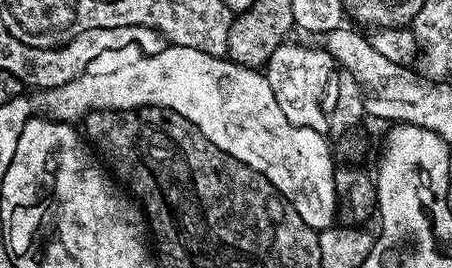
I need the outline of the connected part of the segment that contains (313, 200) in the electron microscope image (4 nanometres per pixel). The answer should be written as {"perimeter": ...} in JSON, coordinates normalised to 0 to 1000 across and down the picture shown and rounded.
{"perimeter":[[[374,164],[347,198],[310,205],[303,228],[292,228],[285,243],[265,243],[232,272],[212,269],[184,272],[126,332],[82,343],[77,418],[104,429],[117,451],[177,459],[208,407],[319,407],[327,392],[374,407],[429,459],[429,474],[438,474],[438,489],[447,489],[447,504],[456,504],[456,519],[465,519],[473,549],[500,563],[500,578],[577,646],[655,776],[659,802],[677,817],[684,847],[701,862],[737,851],[748,810],[739,698],[746,619],[735,616],[728,515],[686,474],[659,474],[642,459],[642,444],[624,429],[615,369],[606,369],[606,325],[597,325],[591,284],[575,257],[546,257],[542,243],[478,213],[456,190],[438,190],[429,175]]]}

